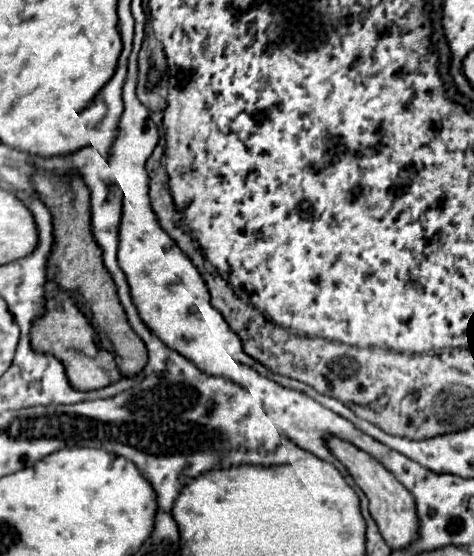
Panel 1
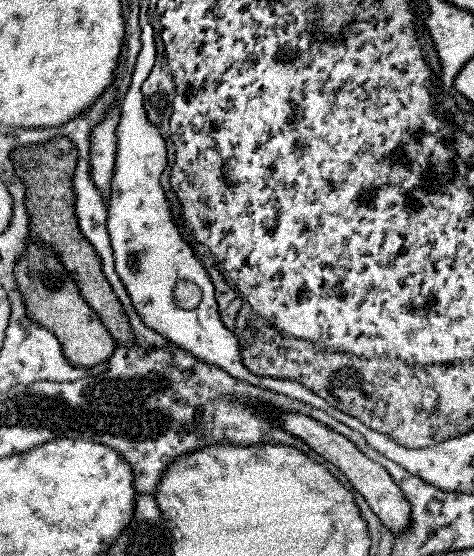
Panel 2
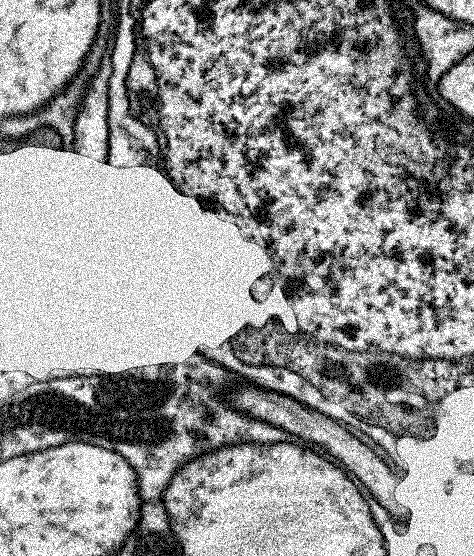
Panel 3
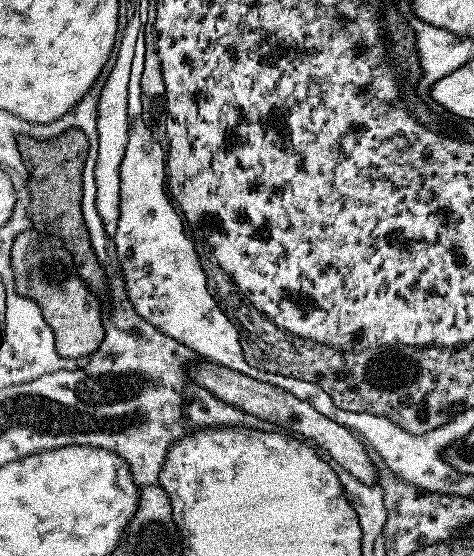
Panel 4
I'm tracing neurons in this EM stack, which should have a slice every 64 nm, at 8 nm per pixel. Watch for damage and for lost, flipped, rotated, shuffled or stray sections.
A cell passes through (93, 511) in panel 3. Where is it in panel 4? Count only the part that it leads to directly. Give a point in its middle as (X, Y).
(42, 528)

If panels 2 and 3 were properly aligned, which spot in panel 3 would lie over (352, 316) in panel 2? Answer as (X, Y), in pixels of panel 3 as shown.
(343, 312)

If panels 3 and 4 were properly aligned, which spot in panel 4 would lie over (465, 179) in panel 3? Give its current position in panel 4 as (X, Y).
(458, 165)

